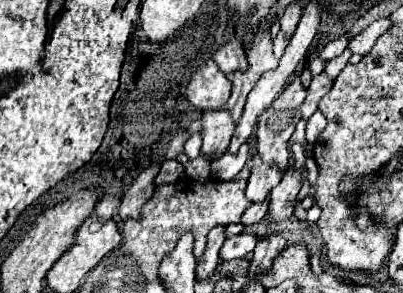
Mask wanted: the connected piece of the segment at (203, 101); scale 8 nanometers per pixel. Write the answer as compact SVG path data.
M210 60L192 76L186 96L198 110L222 110L230 98L230 92L230 80L224 76L224 72L220 72L216 62Z

